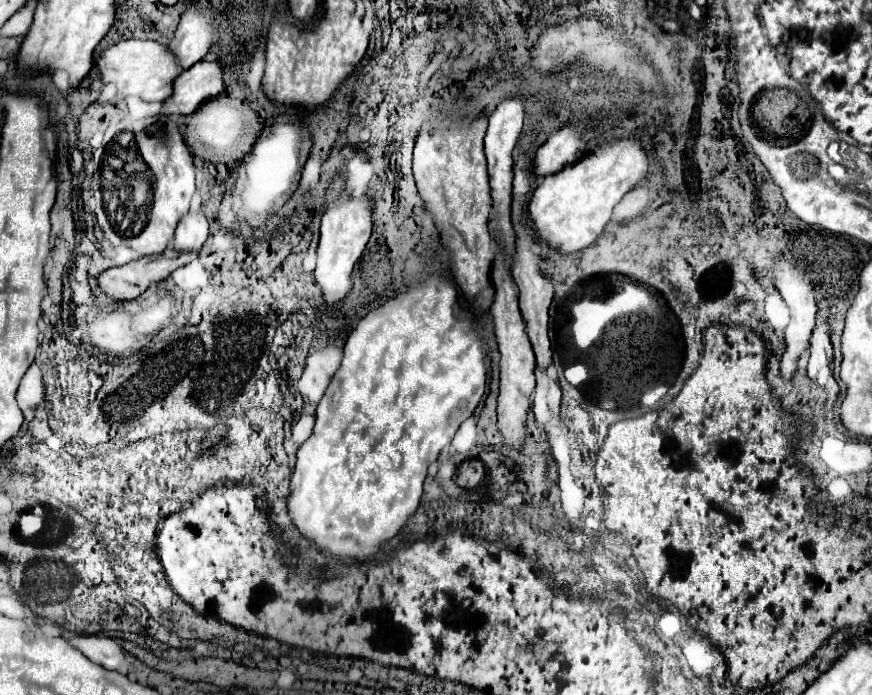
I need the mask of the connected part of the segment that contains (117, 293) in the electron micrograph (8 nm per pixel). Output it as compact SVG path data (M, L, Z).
M168 248L162 254L102 272L98 284L108 296L116 300L132 300L140 296L152 282L168 278L176 268L192 262L196 256L198 252L178 252Z

